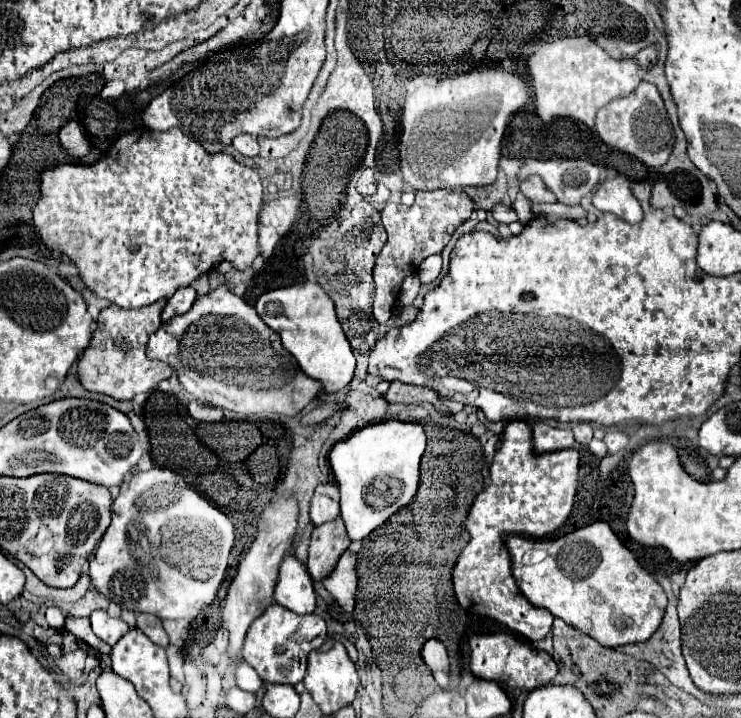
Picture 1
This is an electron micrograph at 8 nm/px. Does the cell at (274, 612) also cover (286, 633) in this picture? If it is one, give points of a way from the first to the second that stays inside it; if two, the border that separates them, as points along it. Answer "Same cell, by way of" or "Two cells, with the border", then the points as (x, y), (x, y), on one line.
Same cell, by way of (278, 630)

